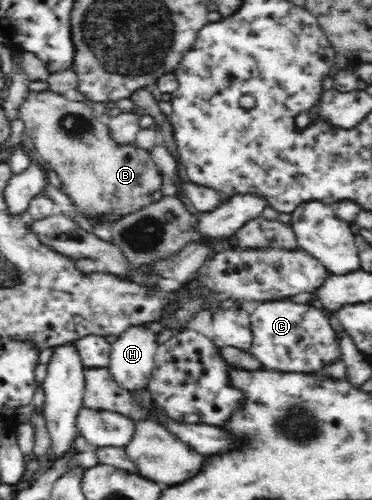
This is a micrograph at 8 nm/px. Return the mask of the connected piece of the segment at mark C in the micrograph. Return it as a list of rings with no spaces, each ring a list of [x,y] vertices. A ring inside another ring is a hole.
[[[288,299],[261,301],[250,314],[250,330],[252,339],[247,352],[267,370],[321,372],[344,359],[337,330],[321,307]]]

